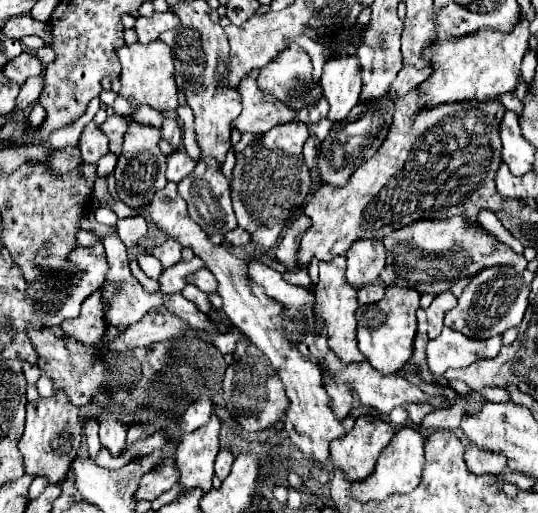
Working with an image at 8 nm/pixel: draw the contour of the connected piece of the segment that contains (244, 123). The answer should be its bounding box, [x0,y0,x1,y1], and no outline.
[232,78,296,134]

